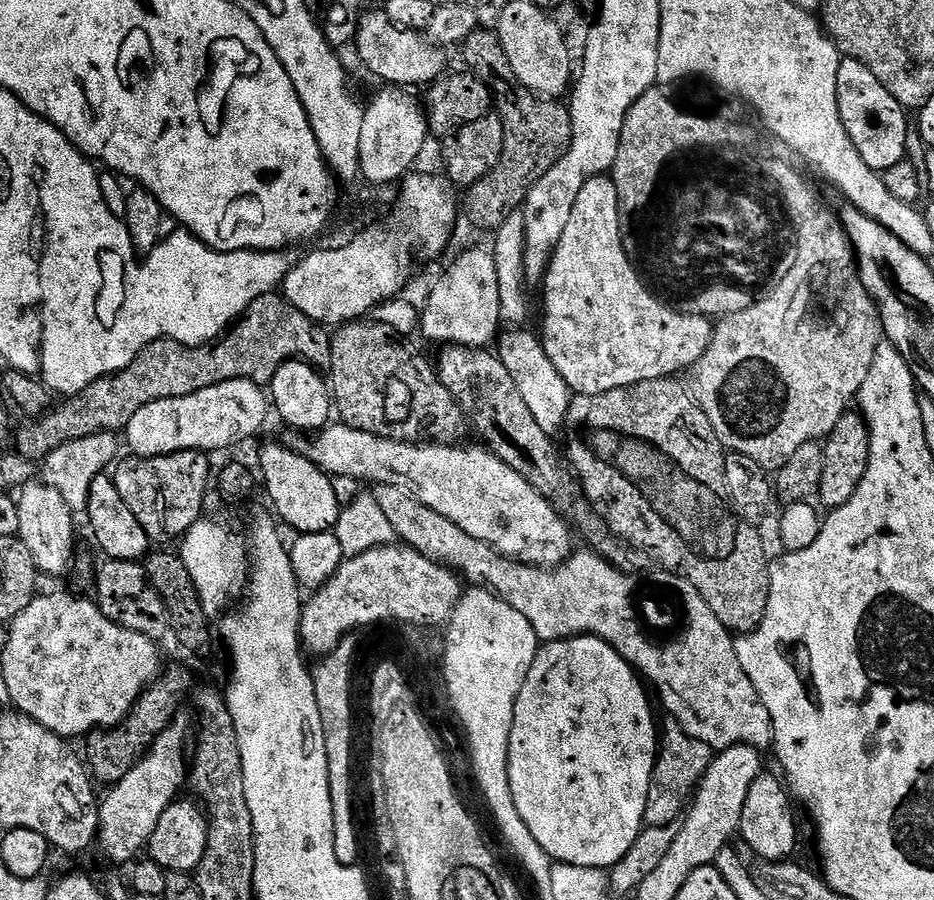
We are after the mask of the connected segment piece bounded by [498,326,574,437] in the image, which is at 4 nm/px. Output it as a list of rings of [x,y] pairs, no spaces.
[[[520,326],[513,327],[508,333],[501,335],[498,340],[498,355],[502,366],[510,370],[510,378],[518,385],[534,422],[546,430],[546,434],[555,437],[565,427],[572,408],[573,391],[568,383],[558,374],[554,362],[550,362],[550,354],[546,354],[544,341],[539,335],[532,332],[523,332],[525,329]]]

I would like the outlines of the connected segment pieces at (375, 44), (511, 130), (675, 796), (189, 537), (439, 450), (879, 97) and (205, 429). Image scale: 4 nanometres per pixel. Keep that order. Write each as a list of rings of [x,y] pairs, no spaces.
[[[383,10],[365,11],[359,17],[360,25],[354,28],[354,49],[360,60],[388,86],[412,86],[408,84],[431,85],[433,80],[445,75],[449,67],[448,56],[443,47],[437,46],[421,33],[411,32],[405,28],[394,26]]]
[[[511,72],[488,83],[488,89],[492,92],[495,115],[502,118],[504,149],[498,166],[463,193],[462,216],[476,228],[496,230],[508,215],[523,205],[534,182],[566,154],[572,137],[572,119],[559,99],[537,96]]]
[[[665,719],[662,724],[662,735],[658,740],[656,765],[650,778],[650,794],[646,794],[644,823],[650,827],[668,826],[675,819],[683,817],[697,788],[700,779],[712,764],[714,749],[698,738],[690,738],[686,730],[676,720]]]
[[[204,516],[184,534],[180,543],[182,548],[179,548],[178,555],[195,584],[203,612],[210,618],[219,617],[227,609],[226,604],[233,590],[237,587],[238,590],[247,579],[250,570],[247,539],[210,516]]]
[[[343,422],[329,423],[312,435],[290,436],[287,446],[328,476],[345,475],[359,482],[369,480],[372,486],[389,484],[405,488],[418,502],[430,506],[430,510],[438,510],[438,514],[450,518],[466,534],[486,542],[501,556],[553,569],[574,551],[574,532],[569,521],[522,474],[510,470],[487,447],[460,448],[464,446],[391,440]]]
[[[841,59],[838,66],[838,114],[854,150],[862,154],[862,162],[883,174],[892,166],[906,160],[905,152],[907,128],[910,125],[909,113],[896,99],[870,74],[866,66],[857,60]]]
[[[231,380],[198,390],[198,394],[142,406],[142,410],[130,418],[126,435],[132,456],[169,456],[172,452],[193,450],[213,454],[219,448],[250,439],[267,422],[268,412],[270,414],[270,400],[261,385],[249,380]]]

